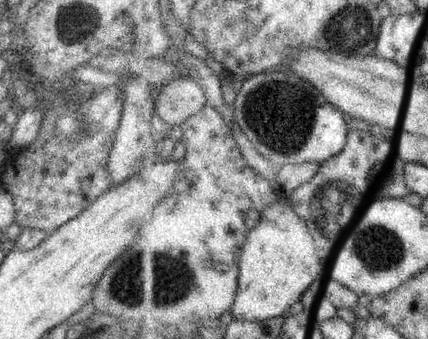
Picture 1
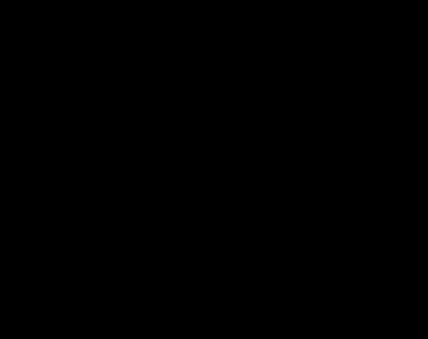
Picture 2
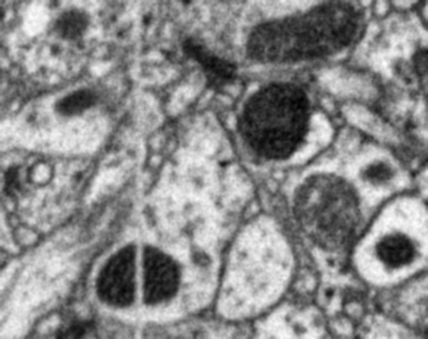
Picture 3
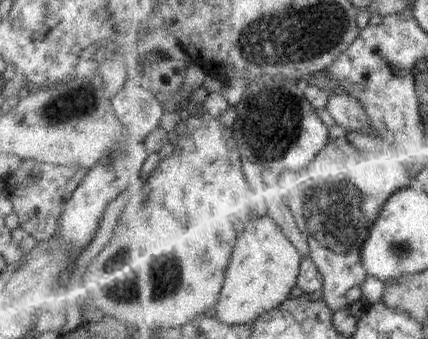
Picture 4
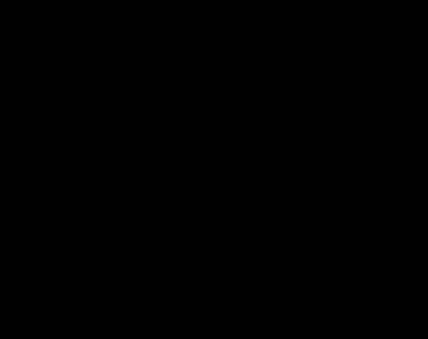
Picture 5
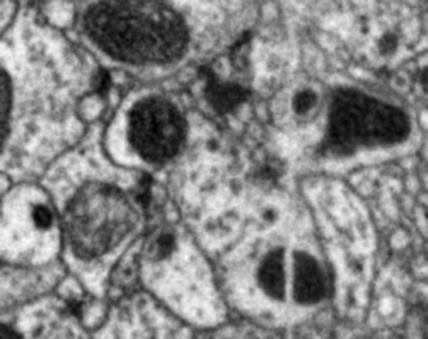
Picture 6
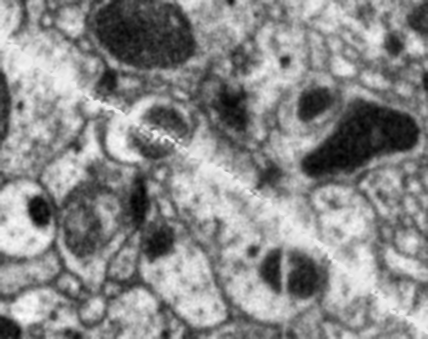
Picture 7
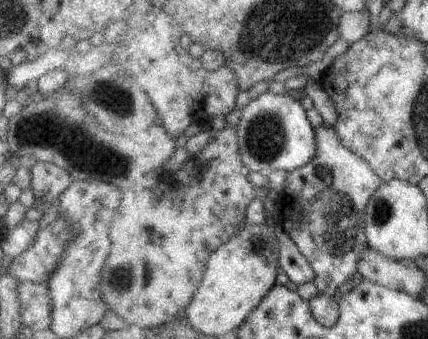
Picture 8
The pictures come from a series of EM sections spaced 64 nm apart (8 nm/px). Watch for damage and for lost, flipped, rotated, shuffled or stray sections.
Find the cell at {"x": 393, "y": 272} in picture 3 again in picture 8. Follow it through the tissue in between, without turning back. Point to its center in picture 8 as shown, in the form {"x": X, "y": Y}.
{"x": 399, "y": 225}

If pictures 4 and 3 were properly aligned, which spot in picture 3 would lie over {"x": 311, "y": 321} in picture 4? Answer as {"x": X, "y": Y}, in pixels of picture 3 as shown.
{"x": 306, "y": 322}

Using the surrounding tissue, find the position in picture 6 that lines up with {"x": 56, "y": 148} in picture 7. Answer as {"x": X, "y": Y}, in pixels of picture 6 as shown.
{"x": 61, "y": 151}

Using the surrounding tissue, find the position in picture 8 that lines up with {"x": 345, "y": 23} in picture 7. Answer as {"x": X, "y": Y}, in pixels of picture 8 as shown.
{"x": 87, "y": 20}

